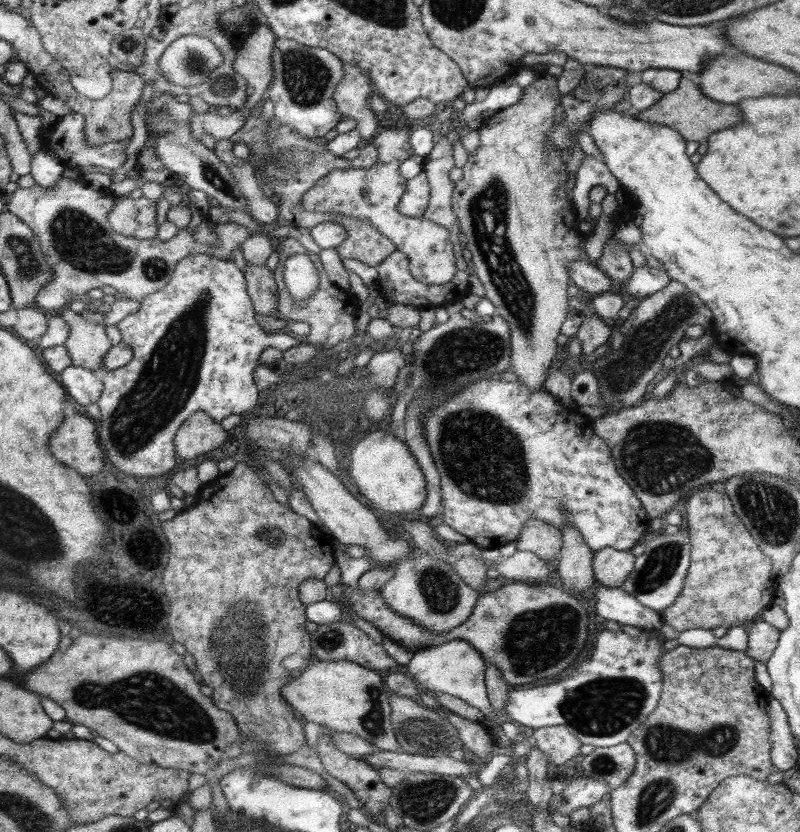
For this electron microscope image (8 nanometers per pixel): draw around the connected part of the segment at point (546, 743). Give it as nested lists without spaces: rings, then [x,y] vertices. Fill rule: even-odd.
[[[544,726],[530,731],[536,747],[542,750],[551,766],[563,767],[568,760],[578,758],[582,742],[566,726]]]

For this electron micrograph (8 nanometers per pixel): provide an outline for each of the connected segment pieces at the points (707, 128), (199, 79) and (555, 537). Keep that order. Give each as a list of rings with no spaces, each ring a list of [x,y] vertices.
[[[683,75],[678,87],[674,91],[664,94],[656,104],[643,110],[635,118],[646,122],[654,121],[656,124],[660,123],[676,129],[676,131],[682,134],[684,140],[698,142],[697,152],[702,155],[707,151],[708,136],[710,134],[718,133],[719,131],[726,130],[726,128],[732,128],[732,126],[736,126],[740,122],[744,122],[744,116],[742,116],[738,106],[721,103],[706,97],[702,93],[700,85],[695,84]]]
[[[186,35],[168,45],[160,56],[160,73],[182,86],[196,86],[208,79],[224,56],[210,39]]]
[[[530,517],[518,535],[516,548],[533,552],[543,561],[548,561],[558,558],[562,543],[562,532],[558,527],[538,517]]]

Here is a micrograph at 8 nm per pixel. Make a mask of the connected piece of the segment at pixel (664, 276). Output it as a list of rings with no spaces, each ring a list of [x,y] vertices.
[[[648,265],[638,266],[632,271],[626,290],[634,300],[640,301],[648,295],[662,290],[670,282],[671,278],[664,269],[653,268]]]

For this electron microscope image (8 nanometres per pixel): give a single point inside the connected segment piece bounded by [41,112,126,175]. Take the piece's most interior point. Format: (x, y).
(67, 140)

